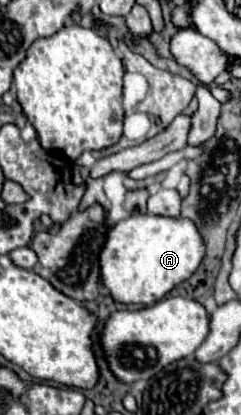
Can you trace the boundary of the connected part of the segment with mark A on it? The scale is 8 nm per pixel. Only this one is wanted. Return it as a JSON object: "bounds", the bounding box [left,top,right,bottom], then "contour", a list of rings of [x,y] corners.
{"bounds":[98,214,204,304],"contour":[[[132,214],[132,216],[124,218],[124,220],[116,222],[114,226],[110,226],[108,232],[106,232],[106,242],[104,242],[104,246],[102,246],[102,252],[98,254],[100,282],[108,288],[110,296],[112,296],[116,302],[120,302],[120,304],[154,304],[154,300],[162,300],[174,286],[178,286],[180,282],[188,280],[188,278],[194,274],[194,270],[198,268],[198,264],[200,264],[202,258],[204,258],[204,242],[202,242],[202,236],[200,236],[200,232],[196,230],[196,226],[194,226],[192,220],[188,220],[188,218],[166,218],[166,216],[154,216],[154,214]]]}

